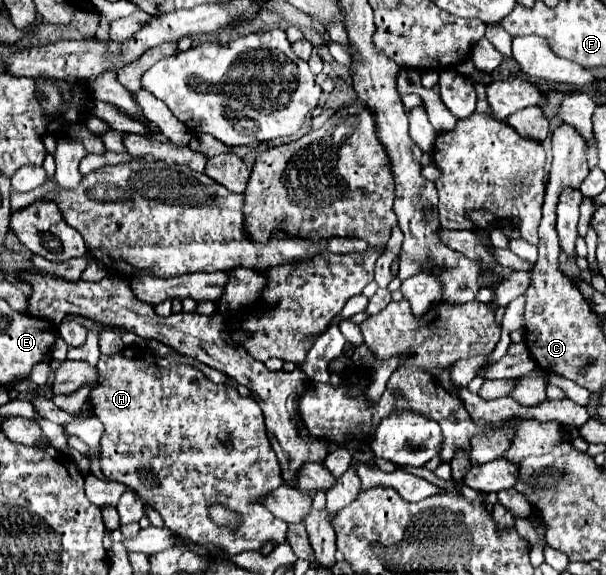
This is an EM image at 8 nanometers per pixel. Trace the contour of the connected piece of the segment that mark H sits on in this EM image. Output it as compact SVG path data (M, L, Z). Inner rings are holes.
M124 347L112 357L102 355L96 367L100 385L90 393L90 401L98 419L104 423L100 469L106 479L136 491L146 505L162 515L166 527L176 537L188 537L202 545L212 543L228 557L242 551L260 551L268 541L276 545L286 541L288 523L276 519L262 505L262 499L284 481L278 459L268 443L264 415L252 397L240 397L236 389L208 381L196 367L168 363L142 347ZM212 505L222 505L232 511L238 521L236 529L212 523Z

